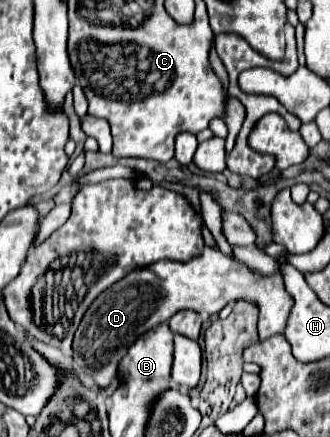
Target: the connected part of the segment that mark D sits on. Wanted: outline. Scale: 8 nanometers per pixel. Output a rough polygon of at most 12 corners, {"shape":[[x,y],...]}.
{"shape":[[218,246],[158,260],[104,290],[74,336],[96,386],[126,348],[180,310],[258,306],[260,342],[294,300],[278,272],[252,272]]}

